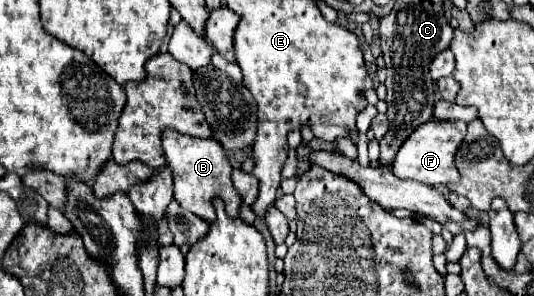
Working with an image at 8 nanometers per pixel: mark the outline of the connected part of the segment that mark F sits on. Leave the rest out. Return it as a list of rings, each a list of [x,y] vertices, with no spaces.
[[[431,120],[419,126],[399,148],[395,160],[391,162],[391,172],[397,178],[417,180],[427,186],[445,186],[451,182],[459,182],[459,172],[455,168],[455,152],[465,138],[467,124],[465,122],[439,122]]]

